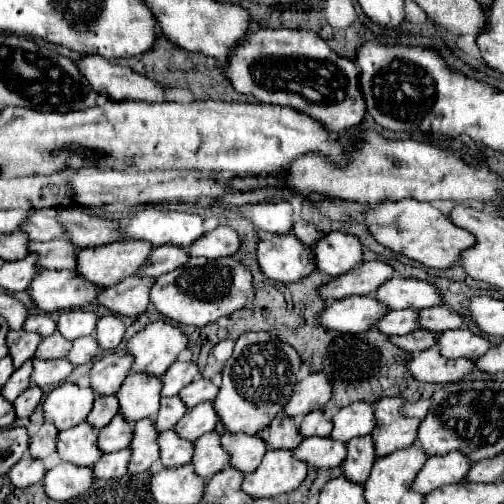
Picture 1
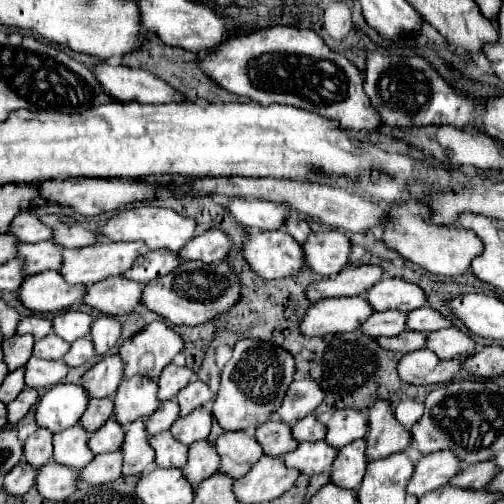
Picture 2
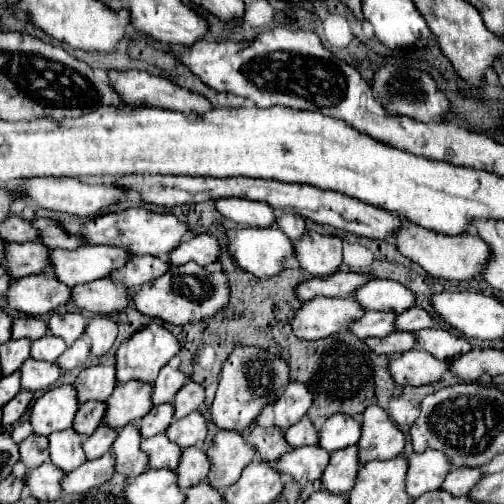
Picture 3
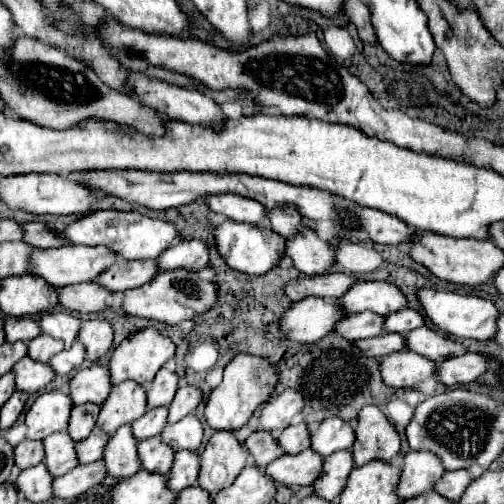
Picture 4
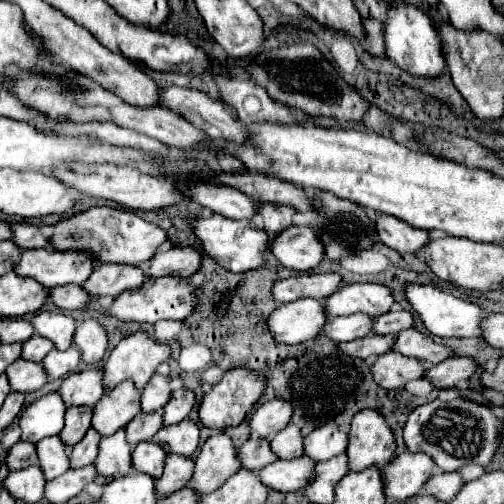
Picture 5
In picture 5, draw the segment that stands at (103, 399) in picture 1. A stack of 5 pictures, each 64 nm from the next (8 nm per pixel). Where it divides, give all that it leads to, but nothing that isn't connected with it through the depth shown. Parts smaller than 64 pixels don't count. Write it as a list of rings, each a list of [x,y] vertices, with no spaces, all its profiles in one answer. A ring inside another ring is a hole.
[[[70,406],[66,412],[66,426],[60,432],[60,438],[68,444],[74,446],[76,442],[80,442],[88,428],[92,426],[92,406]]]

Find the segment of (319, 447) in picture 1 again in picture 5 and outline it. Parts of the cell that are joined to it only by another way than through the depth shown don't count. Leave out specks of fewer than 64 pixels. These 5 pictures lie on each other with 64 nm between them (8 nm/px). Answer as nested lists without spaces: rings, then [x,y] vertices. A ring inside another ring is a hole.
[[[300,456],[292,460],[276,460],[260,470],[260,480],[272,490],[296,492],[308,484],[314,466],[316,462],[308,456]]]

